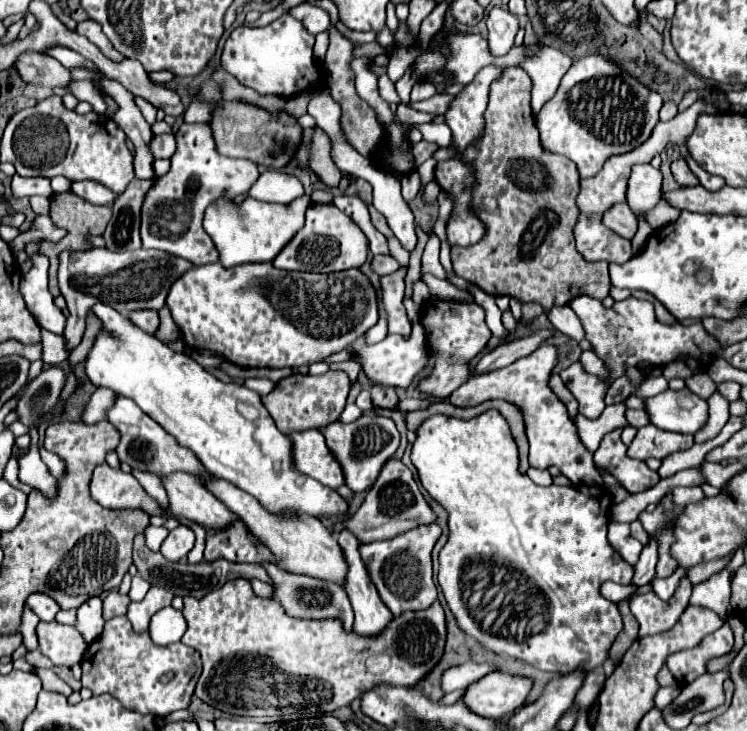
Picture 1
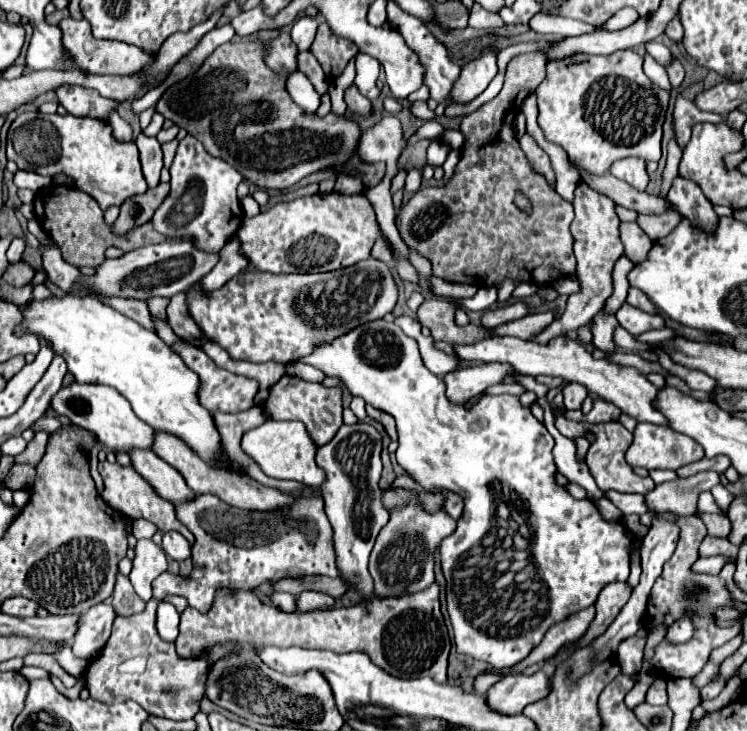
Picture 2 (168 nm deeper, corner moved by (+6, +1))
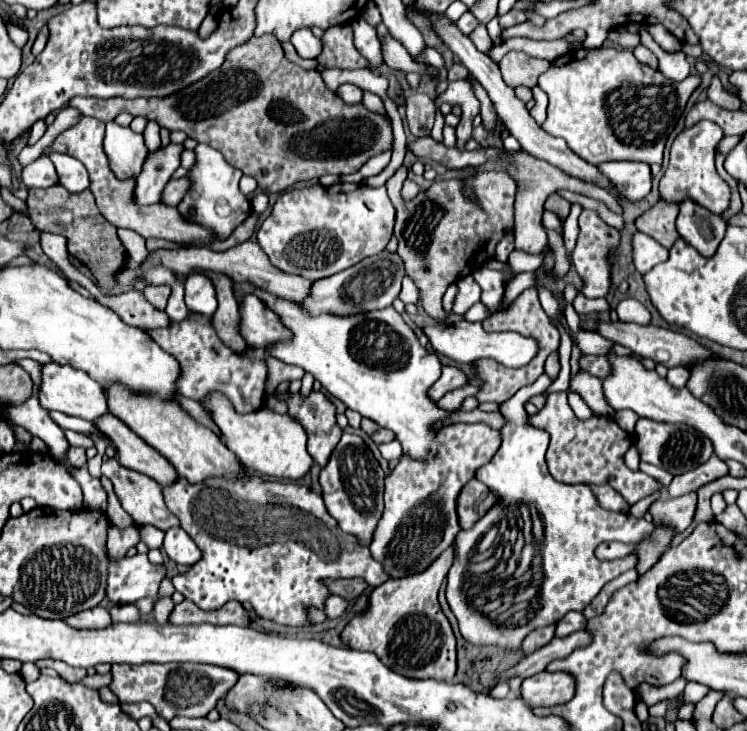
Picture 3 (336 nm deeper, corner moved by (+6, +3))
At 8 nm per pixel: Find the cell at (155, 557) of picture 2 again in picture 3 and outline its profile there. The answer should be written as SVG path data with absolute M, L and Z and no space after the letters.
M147 554L109 560L107 598L113 604L133 604L141 598L157 596L163 578L165 568L153 566Z

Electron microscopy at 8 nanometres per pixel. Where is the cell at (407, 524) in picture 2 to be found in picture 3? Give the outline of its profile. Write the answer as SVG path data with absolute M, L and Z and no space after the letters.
M483 422L451 424L437 432L429 460L413 460L409 456L401 456L399 464L385 478L385 510L373 532L373 540L369 546L373 558L377 558L383 564L385 572L391 578L403 578L425 570L447 546L453 544L453 538L457 538L461 530L457 520L457 496L461 488L475 476L475 472L493 458L499 446L501 446L501 432L493 430Z

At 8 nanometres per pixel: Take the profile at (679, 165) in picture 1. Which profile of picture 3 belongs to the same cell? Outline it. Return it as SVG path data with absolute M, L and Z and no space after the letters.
M691 200L681 202L677 216L677 232L701 256L711 258L715 254L717 246L725 238L725 230L727 224L721 216L711 214L709 210L701 208Z

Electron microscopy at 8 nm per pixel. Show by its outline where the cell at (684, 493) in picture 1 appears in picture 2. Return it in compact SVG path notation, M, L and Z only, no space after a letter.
M701 492L699 500L697 500L697 510L699 512L721 512L711 496L711 492Z

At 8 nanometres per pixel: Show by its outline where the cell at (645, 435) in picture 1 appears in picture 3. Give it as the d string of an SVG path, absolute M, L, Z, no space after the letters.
M639 418L633 434L633 444L637 446L641 460L655 464L673 476L689 472L703 462L707 462L713 456L713 444L705 434L699 434L699 430L693 430L691 426L681 426L681 424L667 424L667 422L653 422L649 418Z

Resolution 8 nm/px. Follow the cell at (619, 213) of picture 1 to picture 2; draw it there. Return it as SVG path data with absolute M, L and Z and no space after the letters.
M621 222L621 242L625 246L625 254L633 264L639 264L645 260L647 252L651 250L653 242L651 238L637 226L637 222Z

